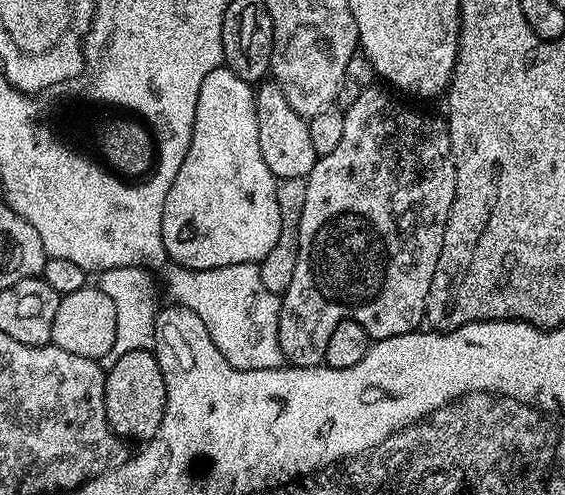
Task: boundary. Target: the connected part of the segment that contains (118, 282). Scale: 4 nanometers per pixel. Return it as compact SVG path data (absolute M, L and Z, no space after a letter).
M135 266L103 268L96 273L95 284L103 290L103 294L107 294L107 298L111 298L111 302L115 302L115 346L111 346L104 363L110 365L119 362L119 358L123 358L123 354L131 350L152 349L155 342L155 322L159 311L158 285L155 283L154 273L148 268Z

